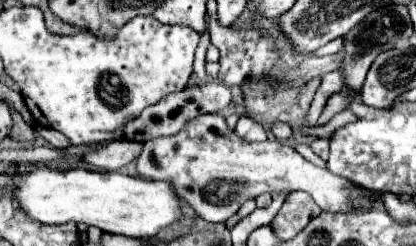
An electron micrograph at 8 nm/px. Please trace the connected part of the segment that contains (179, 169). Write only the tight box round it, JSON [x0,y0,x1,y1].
[136,114,376,222]

